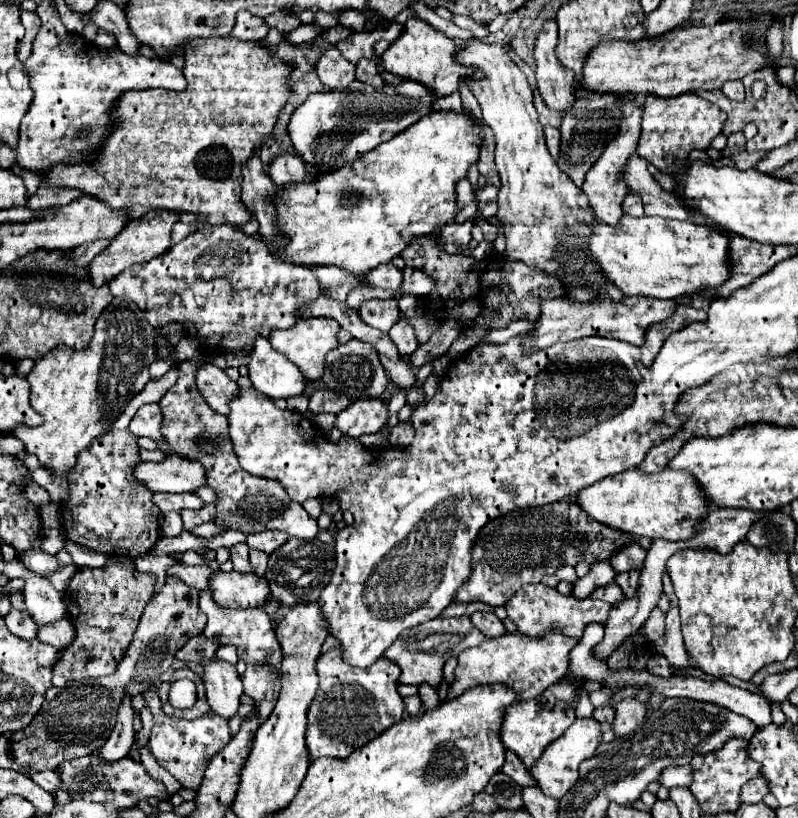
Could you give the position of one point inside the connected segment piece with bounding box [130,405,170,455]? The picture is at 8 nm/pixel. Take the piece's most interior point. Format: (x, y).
(147, 420)

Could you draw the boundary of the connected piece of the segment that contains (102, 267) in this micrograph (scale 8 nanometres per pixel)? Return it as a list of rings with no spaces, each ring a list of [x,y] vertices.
[[[154,209],[154,211],[148,211],[146,215],[142,215],[140,219],[130,221],[128,227],[122,229],[120,237],[114,237],[112,243],[108,245],[108,249],[98,253],[90,261],[88,275],[90,275],[92,285],[102,287],[110,279],[120,275],[124,269],[128,269],[132,265],[142,265],[142,263],[150,261],[152,257],[158,257],[160,253],[168,251],[170,249],[170,231],[172,231],[172,225],[176,221],[178,221],[178,215],[174,211],[168,211],[168,209]]]

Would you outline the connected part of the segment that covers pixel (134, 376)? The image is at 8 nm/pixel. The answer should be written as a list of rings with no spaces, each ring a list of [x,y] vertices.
[[[114,299],[112,305],[98,317],[88,349],[72,351],[68,347],[60,347],[38,359],[28,375],[32,387],[30,405],[36,409],[36,413],[42,415],[44,421],[36,427],[16,425],[16,433],[12,435],[24,443],[24,451],[36,455],[38,461],[50,469],[54,477],[66,477],[68,471],[76,465],[78,453],[82,449],[88,449],[98,435],[110,431],[108,425],[112,425],[114,417],[118,417],[126,409],[128,401],[144,389],[146,381],[150,379],[150,365],[156,359],[152,337],[154,327],[148,325],[144,313],[140,313],[140,309],[130,301]]]

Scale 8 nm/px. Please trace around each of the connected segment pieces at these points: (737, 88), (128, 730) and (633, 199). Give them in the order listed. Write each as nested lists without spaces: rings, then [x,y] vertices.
[[[726,81],[726,83],[722,85],[722,93],[724,93],[728,99],[742,101],[742,99],[744,99],[744,85],[742,85],[742,81]]]
[[[124,697],[124,703],[118,709],[118,723],[116,729],[112,729],[108,741],[100,749],[100,759],[112,763],[120,761],[128,755],[134,741],[134,727],[132,727],[132,705],[130,697]]]
[[[630,191],[628,192],[626,199],[623,201],[622,209],[624,213],[634,217],[644,216],[644,206],[642,200],[638,197],[638,195],[630,193]]]

